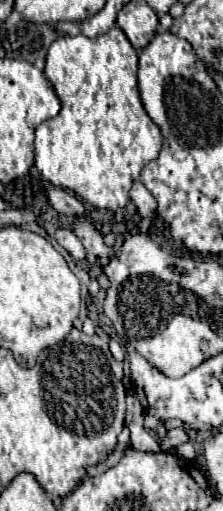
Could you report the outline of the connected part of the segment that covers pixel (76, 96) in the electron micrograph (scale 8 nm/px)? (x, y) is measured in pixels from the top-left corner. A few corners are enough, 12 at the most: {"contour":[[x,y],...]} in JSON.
{"contour":[[121,28],[61,36],[35,168],[123,208],[163,144]]}

